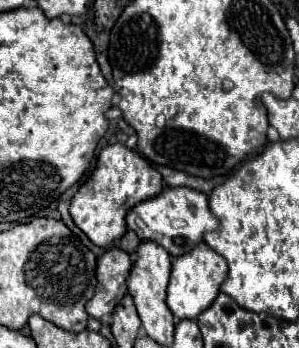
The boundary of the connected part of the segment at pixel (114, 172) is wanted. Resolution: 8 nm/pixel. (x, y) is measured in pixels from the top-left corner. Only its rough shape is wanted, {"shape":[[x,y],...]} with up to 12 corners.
{"shape":[[124,144],[100,150],[72,198],[76,226],[102,248],[126,214],[164,190],[162,174]]}

